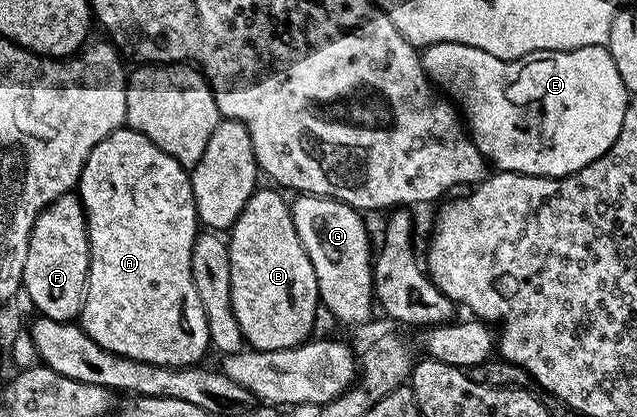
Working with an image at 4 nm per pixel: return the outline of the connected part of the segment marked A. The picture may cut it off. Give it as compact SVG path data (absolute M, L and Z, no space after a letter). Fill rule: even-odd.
M123 128L112 132L88 156L84 168L78 177L76 187L78 198L86 213L86 231L90 241L90 267L88 268L88 280L86 281L86 299L82 302L80 325L100 348L108 348L108 352L116 352L120 356L128 356L132 360L144 360L148 364L160 364L161 366L192 366L203 361L206 350L211 349L210 333L208 332L208 320L204 316L204 304L200 304L200 296L196 296L196 284L192 284L192 244L200 233L200 223L194 193L187 167L181 166L172 156L160 152L148 136L140 132Z

